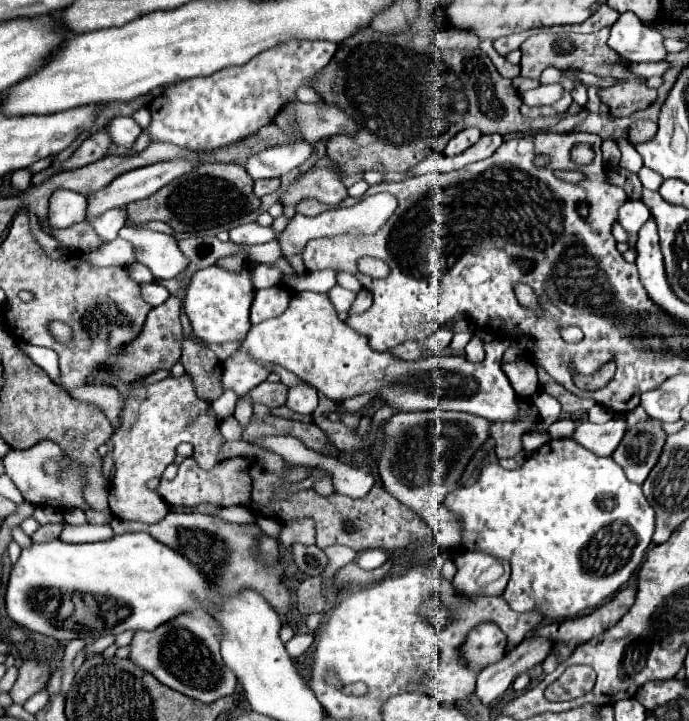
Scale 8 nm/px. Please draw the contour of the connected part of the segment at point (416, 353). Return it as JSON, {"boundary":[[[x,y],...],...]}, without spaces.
{"boundary":[[[403,342],[395,348],[391,348],[389,352],[393,352],[395,356],[399,356],[403,360],[417,360],[419,356],[423,356],[423,348],[419,342]]]}

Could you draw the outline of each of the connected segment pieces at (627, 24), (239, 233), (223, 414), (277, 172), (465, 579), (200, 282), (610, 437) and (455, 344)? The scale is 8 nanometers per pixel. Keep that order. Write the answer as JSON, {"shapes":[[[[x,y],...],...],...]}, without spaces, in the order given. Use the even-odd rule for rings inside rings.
{"shapes":[[[[631,11],[620,14],[607,44],[631,62],[663,62],[667,58],[663,36],[643,26]]],[[[251,222],[251,224],[243,224],[243,226],[233,228],[229,232],[229,236],[237,244],[265,244],[265,242],[275,240],[275,230],[271,226],[263,228],[257,222]]],[[[225,390],[221,398],[217,398],[213,402],[213,408],[215,412],[219,414],[219,418],[227,418],[227,416],[233,416],[233,410],[235,410],[235,402],[237,402],[237,394],[233,390]]],[[[305,140],[295,142],[291,146],[273,146],[271,150],[263,150],[263,154],[255,154],[255,158],[247,160],[245,168],[255,180],[279,178],[289,170],[297,168],[299,164],[303,164],[311,152],[313,146]]],[[[461,552],[457,554],[455,564],[459,570],[453,582],[465,596],[499,596],[509,582],[509,562],[499,560],[487,552]]],[[[209,266],[209,268],[197,270],[187,286],[187,296],[185,296],[185,312],[191,320],[195,336],[205,344],[211,344],[211,342],[225,344],[235,340],[241,342],[251,328],[249,308],[251,308],[253,296],[255,296],[255,288],[251,282],[249,268],[239,272],[231,272],[221,266]]],[[[613,418],[605,424],[591,424],[587,420],[583,420],[573,438],[577,438],[579,444],[587,446],[587,450],[599,454],[599,456],[611,456],[617,446],[621,444],[625,432],[627,432],[629,424],[623,418]]],[[[462,331],[454,334],[450,346],[453,350],[463,351],[471,339],[471,332]]]]}

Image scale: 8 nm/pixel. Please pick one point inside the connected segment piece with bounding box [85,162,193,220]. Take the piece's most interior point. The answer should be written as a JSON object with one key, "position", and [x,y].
{"position":[141,183]}

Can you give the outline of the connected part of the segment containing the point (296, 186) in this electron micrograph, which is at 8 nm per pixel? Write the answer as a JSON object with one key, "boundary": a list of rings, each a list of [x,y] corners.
{"boundary":[[[333,166],[311,168],[297,176],[297,180],[281,196],[283,206],[297,206],[301,200],[313,198],[317,202],[337,206],[347,198],[347,188],[341,182],[339,170]]]}

